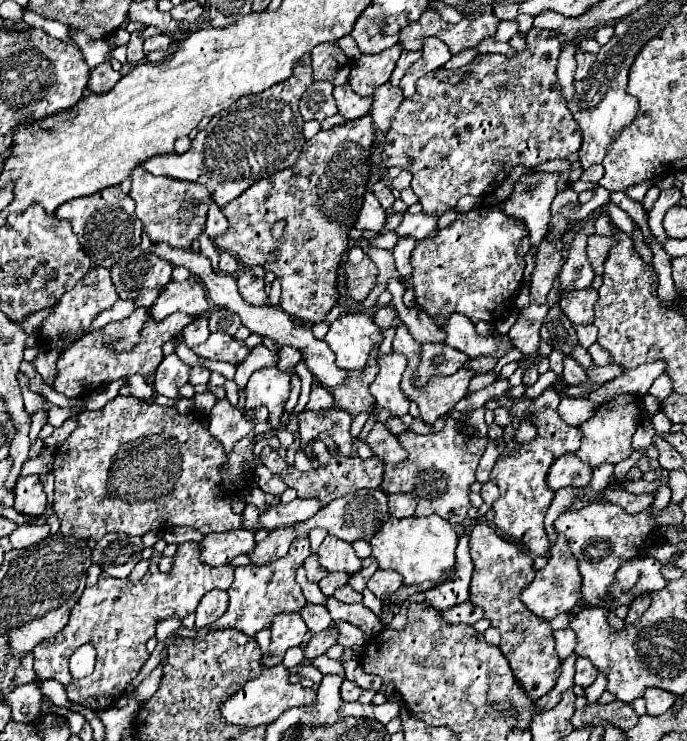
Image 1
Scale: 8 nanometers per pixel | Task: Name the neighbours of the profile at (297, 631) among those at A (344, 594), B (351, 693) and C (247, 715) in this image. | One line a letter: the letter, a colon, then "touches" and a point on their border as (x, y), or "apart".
A: apart
B: apart
C: touches (272, 666)

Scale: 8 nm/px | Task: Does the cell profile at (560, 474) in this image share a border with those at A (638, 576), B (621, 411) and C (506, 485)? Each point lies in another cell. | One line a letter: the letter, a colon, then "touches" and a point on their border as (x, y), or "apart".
A: apart
B: touches (584, 461)
C: touches (551, 465)

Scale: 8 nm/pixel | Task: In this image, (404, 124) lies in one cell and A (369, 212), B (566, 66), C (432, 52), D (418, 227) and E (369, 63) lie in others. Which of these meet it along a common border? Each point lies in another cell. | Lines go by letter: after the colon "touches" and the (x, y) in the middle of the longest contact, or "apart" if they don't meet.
A: apart
B: touches (556, 74)
C: touches (418, 80)
D: touches (430, 214)
E: apart

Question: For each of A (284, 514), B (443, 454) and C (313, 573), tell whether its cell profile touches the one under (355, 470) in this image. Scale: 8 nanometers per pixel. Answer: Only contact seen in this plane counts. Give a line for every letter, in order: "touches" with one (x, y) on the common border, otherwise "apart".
A: touches (310, 498)
B: touches (382, 475)
C: apart

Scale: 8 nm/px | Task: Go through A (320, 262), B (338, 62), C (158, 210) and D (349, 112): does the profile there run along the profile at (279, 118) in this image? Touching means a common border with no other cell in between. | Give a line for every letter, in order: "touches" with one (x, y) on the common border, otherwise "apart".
A: touches (266, 176)
B: touches (312, 72)
C: touches (179, 180)
D: apart

